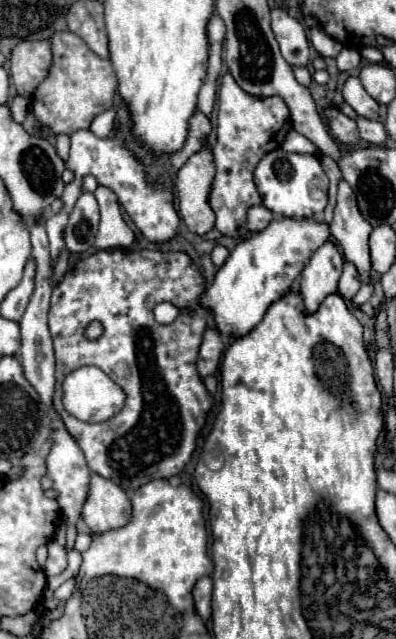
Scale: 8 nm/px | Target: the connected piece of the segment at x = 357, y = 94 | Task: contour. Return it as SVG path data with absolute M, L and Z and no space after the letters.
M349 76L343 84L343 98L345 102L359 114L365 118L375 120L377 112L379 112L379 104L365 92L365 88L361 86L361 80L357 76Z

